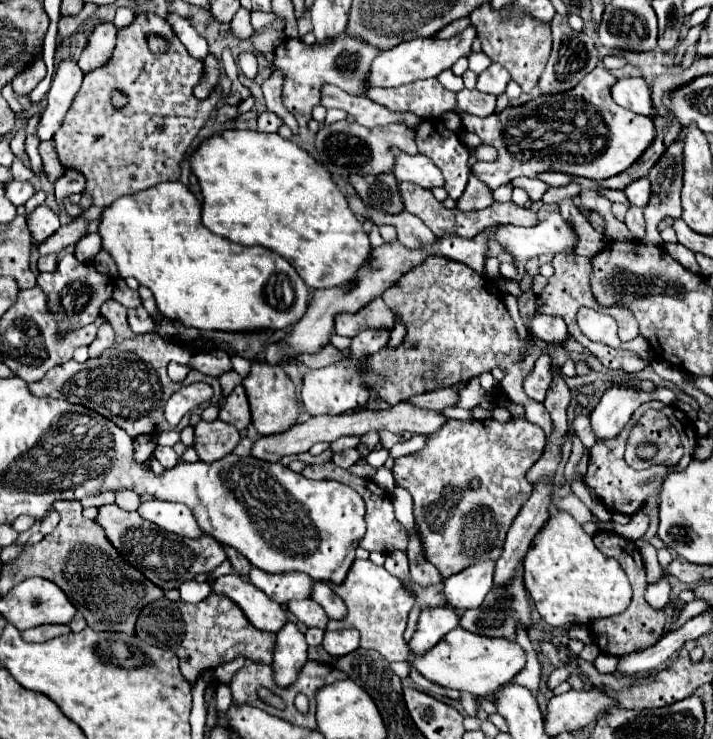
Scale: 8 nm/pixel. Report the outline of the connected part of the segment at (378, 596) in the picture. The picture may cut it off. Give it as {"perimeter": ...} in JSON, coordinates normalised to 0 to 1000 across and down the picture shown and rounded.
{"perimeter":[[[498,756],[481,789],[461,789],[467,802],[475,805],[487,819],[487,832],[478,840],[461,838],[459,851],[487,851],[495,848],[506,857],[506,876],[532,881],[543,894],[574,894],[576,881],[565,867],[565,854],[571,846],[571,832],[585,816],[576,794],[571,794],[560,781],[540,773],[540,767],[523,765],[518,756]]]}

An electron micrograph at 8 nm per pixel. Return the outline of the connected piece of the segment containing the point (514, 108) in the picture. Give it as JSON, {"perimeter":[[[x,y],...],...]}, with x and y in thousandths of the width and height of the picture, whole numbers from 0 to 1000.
{"perimeter":[[[835,91],[815,112],[798,123],[781,126],[781,129],[756,129],[753,134],[745,134],[736,142],[711,142],[700,156],[689,153],[683,158],[669,158],[661,153],[644,153],[649,172],[655,177],[666,180],[675,185],[680,196],[691,196],[697,202],[697,215],[689,221],[669,218],[661,226],[661,234],[675,242],[689,258],[694,258],[703,250],[717,248],[722,240],[745,240],[750,242],[753,237],[764,231],[784,231],[784,234],[798,234],[798,237],[812,237],[823,240],[832,245],[846,245],[851,240],[860,240],[871,231],[877,231],[916,191],[919,177],[916,177],[916,164],[910,158],[893,156],[882,147],[868,145],[854,126],[854,118],[863,112],[863,101],[857,101],[849,91]]]}

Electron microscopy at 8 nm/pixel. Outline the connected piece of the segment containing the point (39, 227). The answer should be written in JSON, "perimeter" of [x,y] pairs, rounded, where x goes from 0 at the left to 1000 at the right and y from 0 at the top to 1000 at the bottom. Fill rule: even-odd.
{"perimeter":[[[55,277],[52,283],[46,283],[38,294],[38,307],[46,318],[49,326],[63,326],[69,318],[74,318],[83,310],[83,294],[66,280],[66,277]]]}

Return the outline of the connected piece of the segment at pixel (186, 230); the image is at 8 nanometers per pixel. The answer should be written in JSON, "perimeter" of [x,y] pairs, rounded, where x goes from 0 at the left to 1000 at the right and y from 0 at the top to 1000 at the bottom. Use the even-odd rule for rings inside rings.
{"perimeter":[[[223,248],[203,258],[192,258],[187,264],[173,264],[158,272],[153,280],[144,283],[139,310],[142,318],[142,337],[150,340],[167,364],[173,378],[189,375],[198,386],[209,388],[217,399],[220,415],[231,429],[254,434],[259,442],[273,445],[313,445],[313,448],[352,448],[352,445],[397,445],[428,426],[431,418],[431,388],[408,361],[403,350],[394,345],[372,337],[372,334],[338,334],[316,321],[307,321],[290,313],[279,294],[279,272],[273,264],[254,248]],[[380,372],[400,372],[408,380],[414,394],[414,407],[405,418],[391,421],[380,415],[372,405],[372,386],[377,383]]]}

